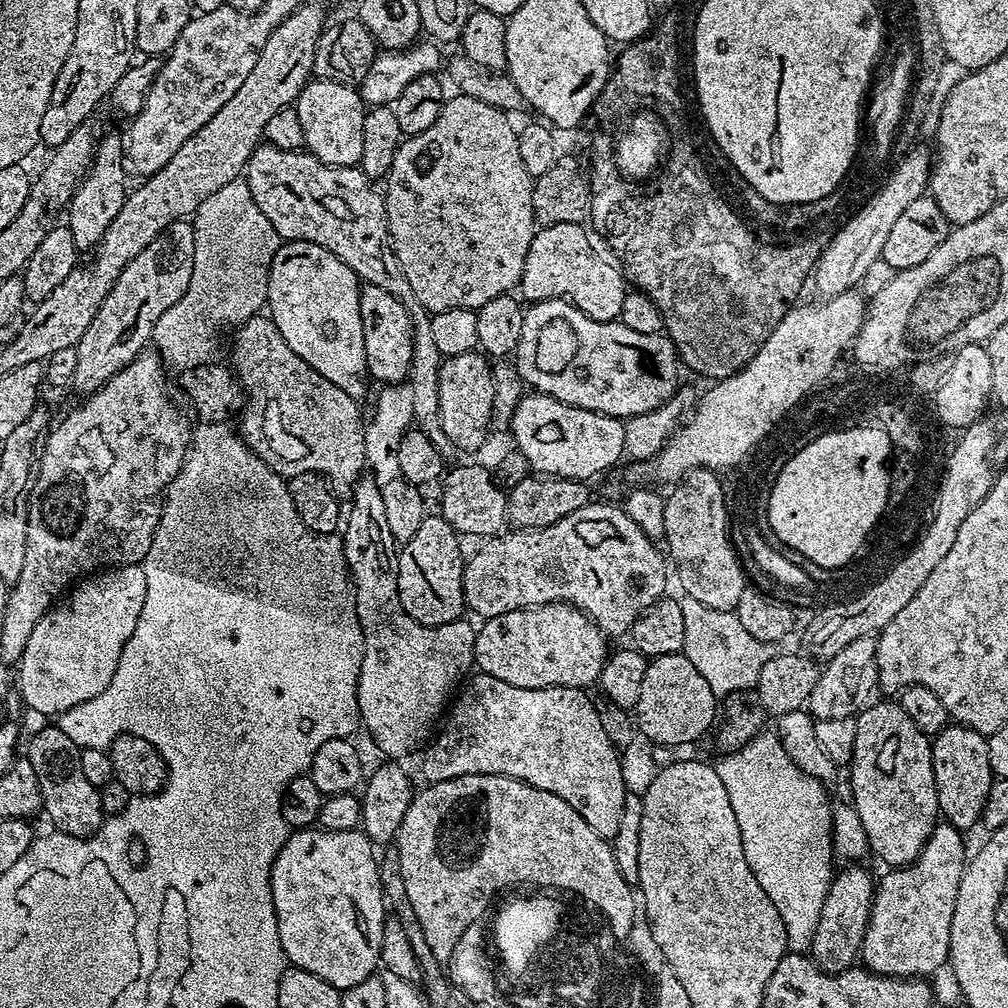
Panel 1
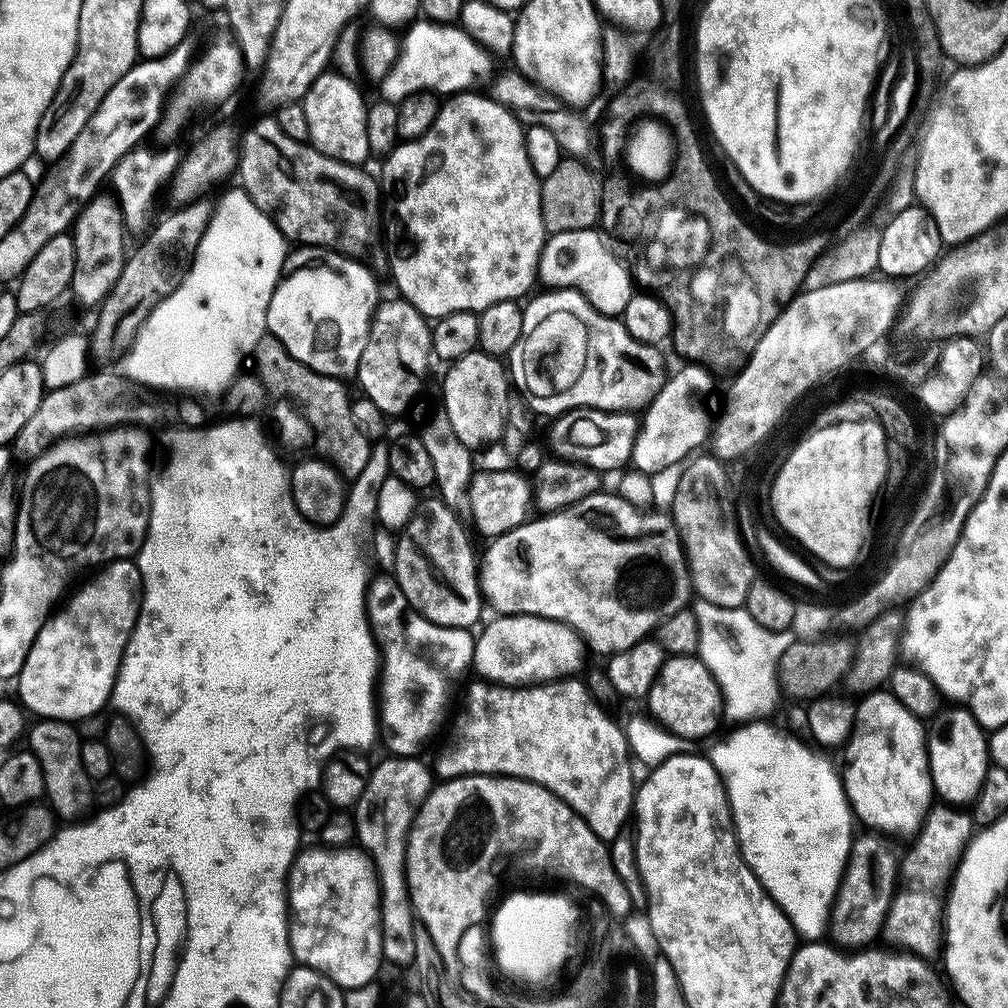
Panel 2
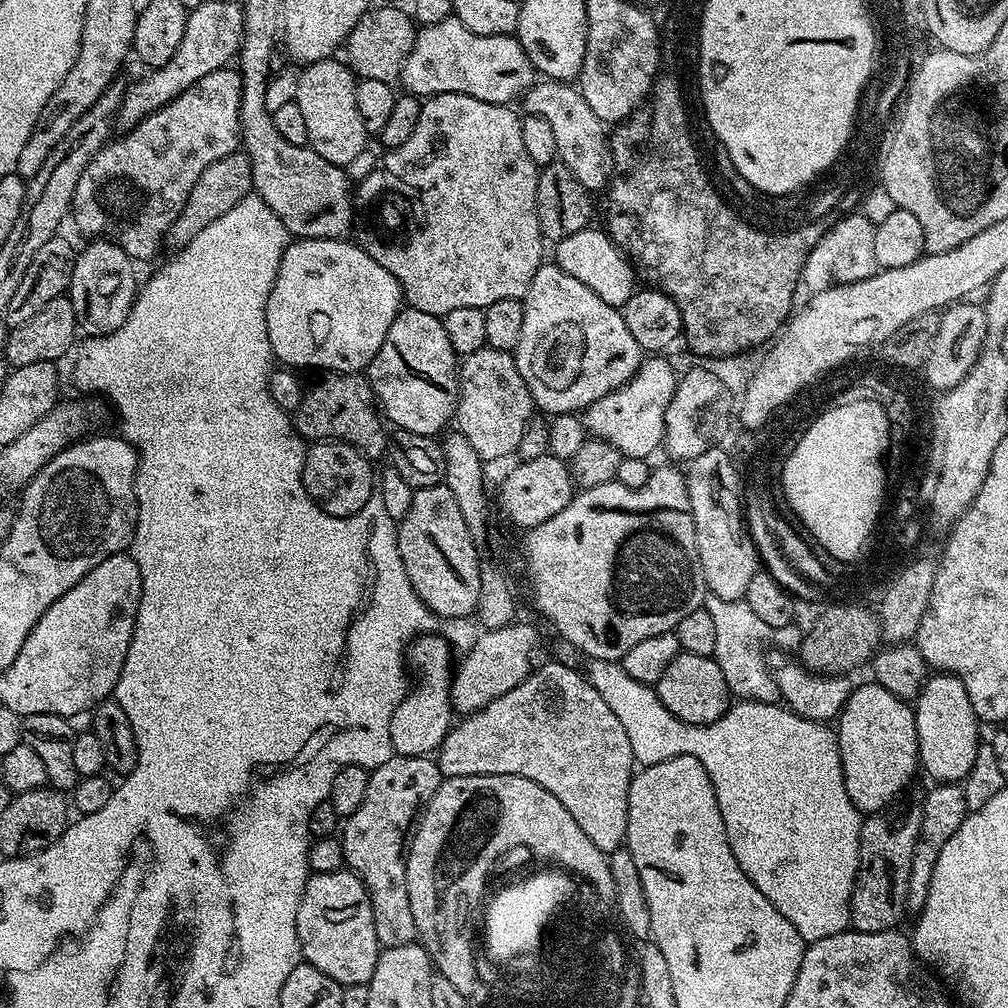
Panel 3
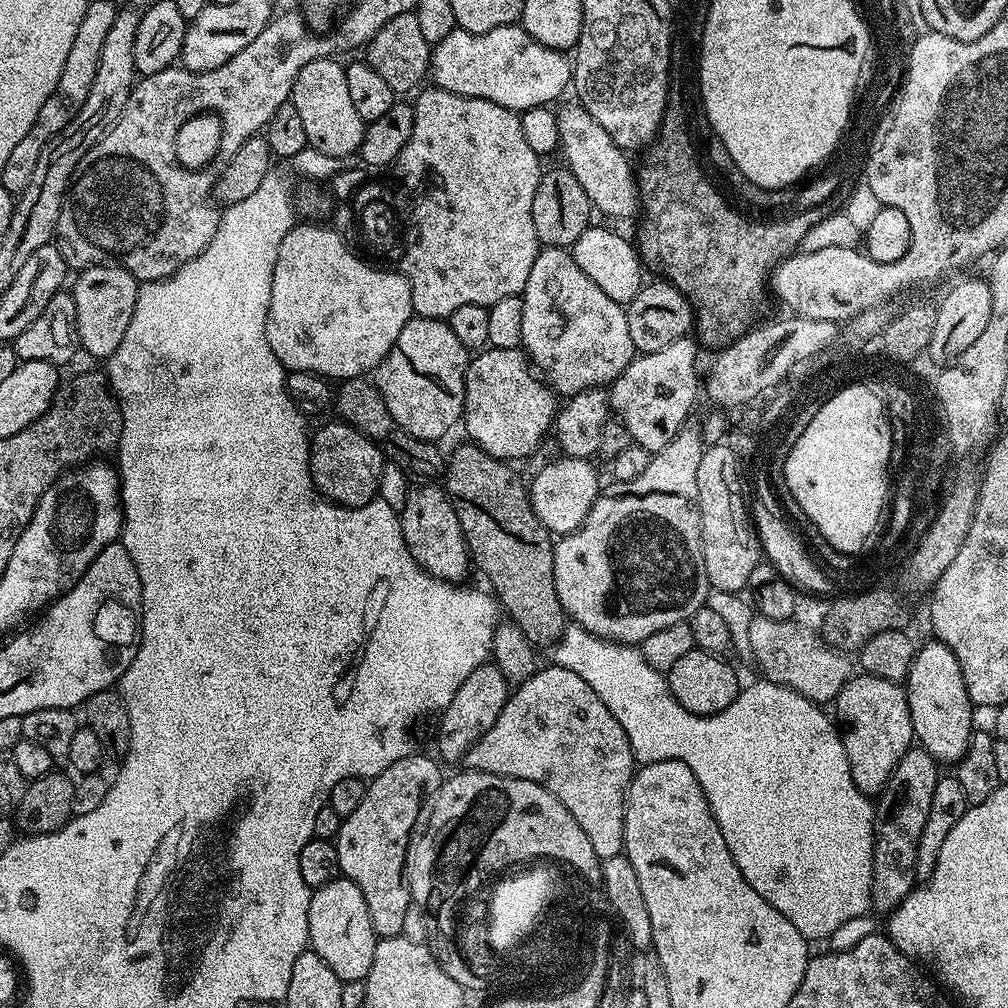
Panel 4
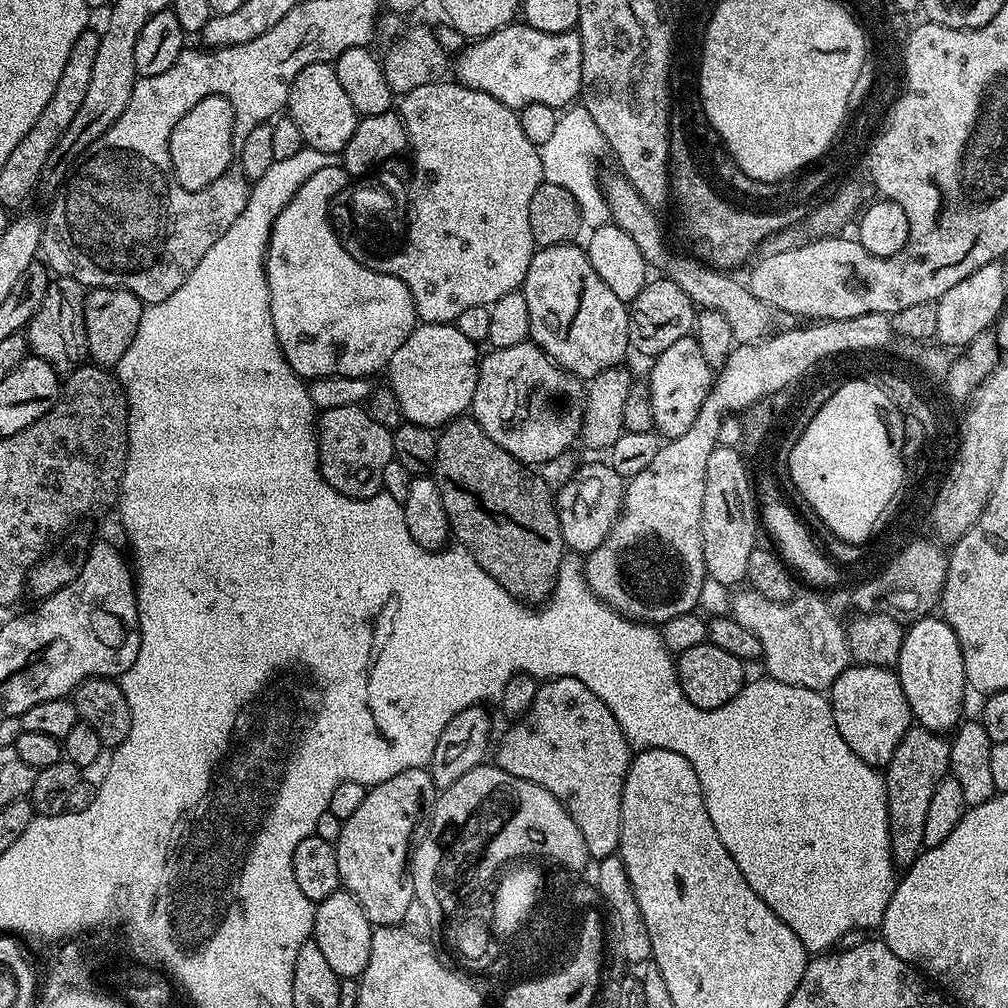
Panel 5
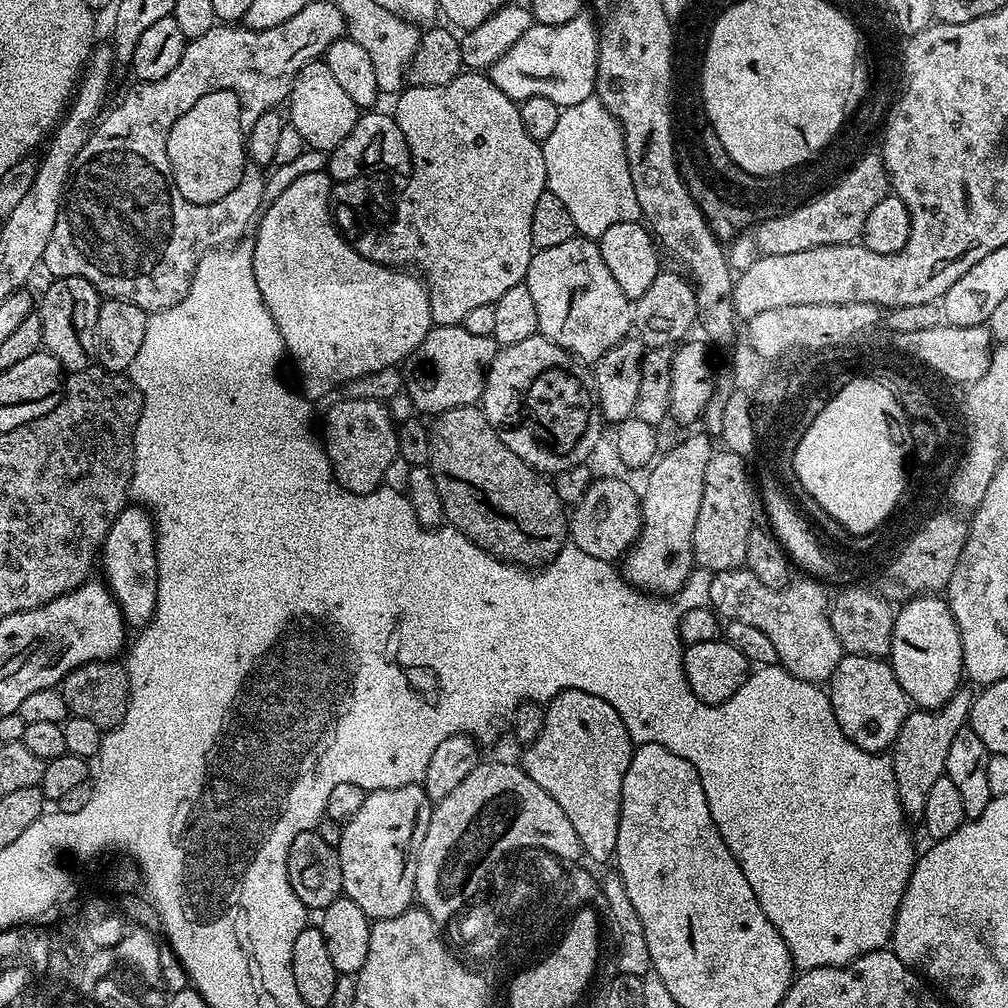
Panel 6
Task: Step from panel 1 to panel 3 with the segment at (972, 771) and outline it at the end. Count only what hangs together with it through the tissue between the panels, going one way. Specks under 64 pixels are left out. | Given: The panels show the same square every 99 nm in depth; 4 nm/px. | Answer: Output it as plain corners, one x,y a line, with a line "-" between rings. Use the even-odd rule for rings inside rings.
932,674
924,682
924,689
914,701
916,733
920,751
919,767
924,768
936,782
955,784
963,782
974,766
974,758
982,743
981,721
966,694
966,686
951,674

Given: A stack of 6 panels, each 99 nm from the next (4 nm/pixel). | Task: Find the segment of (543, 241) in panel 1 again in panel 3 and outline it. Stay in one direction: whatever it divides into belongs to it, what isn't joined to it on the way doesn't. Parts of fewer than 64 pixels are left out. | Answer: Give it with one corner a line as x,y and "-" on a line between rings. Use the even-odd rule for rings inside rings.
589,226
578,230
578,234
570,234
570,238
562,238
555,241
556,256
554,263
570,278
578,278
582,286
590,286
602,302
606,302
612,308
623,309
624,304
637,291
638,277
633,265
627,256
620,251
620,247
613,242
607,231
596,229
596,226

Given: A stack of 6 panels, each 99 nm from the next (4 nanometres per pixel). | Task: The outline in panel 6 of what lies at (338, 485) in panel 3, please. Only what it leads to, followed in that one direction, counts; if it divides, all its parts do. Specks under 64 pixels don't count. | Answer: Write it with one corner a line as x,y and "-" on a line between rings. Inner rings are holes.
340,398
337,404
332,404
324,412
324,436
322,432
322,447
328,455
328,464
332,467
332,477
340,483
347,492
356,496
365,496
384,483
386,466
398,458
396,451
396,429
394,416
388,412
385,405
378,400
350,400

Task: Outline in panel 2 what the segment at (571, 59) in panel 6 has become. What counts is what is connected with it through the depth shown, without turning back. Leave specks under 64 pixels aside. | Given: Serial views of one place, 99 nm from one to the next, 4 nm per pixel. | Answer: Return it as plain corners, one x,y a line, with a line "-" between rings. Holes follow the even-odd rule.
420,18
407,25
404,34
405,36
402,36
400,45
400,53
388,65
387,72
378,81
379,95
385,100
399,102
415,92
434,92
437,94
467,92
475,85
472,84
475,80
484,80
489,75
488,80
493,75
493,53
487,52
486,49
480,47
474,38
470,38
470,34
466,34
464,29
455,23
436,23
429,18

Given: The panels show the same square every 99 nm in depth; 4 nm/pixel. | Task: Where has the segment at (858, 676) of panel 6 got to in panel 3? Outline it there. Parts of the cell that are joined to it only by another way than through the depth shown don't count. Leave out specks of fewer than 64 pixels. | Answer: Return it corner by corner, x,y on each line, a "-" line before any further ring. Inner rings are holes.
867,683
853,687
834,728
846,794
862,814
887,809
918,772
920,759
915,711
881,684

